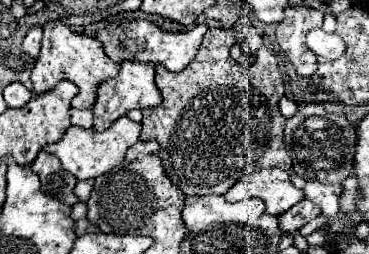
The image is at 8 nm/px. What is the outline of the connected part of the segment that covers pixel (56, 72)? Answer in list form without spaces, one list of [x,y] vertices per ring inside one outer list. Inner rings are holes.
[[[49,22],[43,28],[43,32],[45,32],[45,36],[43,36],[41,52],[39,52],[39,58],[31,72],[33,92],[45,94],[45,92],[53,90],[61,80],[69,80],[79,86],[79,94],[73,98],[73,108],[91,110],[95,104],[95,92],[97,92],[99,84],[117,76],[121,66],[115,64],[113,60],[109,60],[109,56],[105,56],[99,40],[83,36],[83,34],[75,34],[63,22]]]

